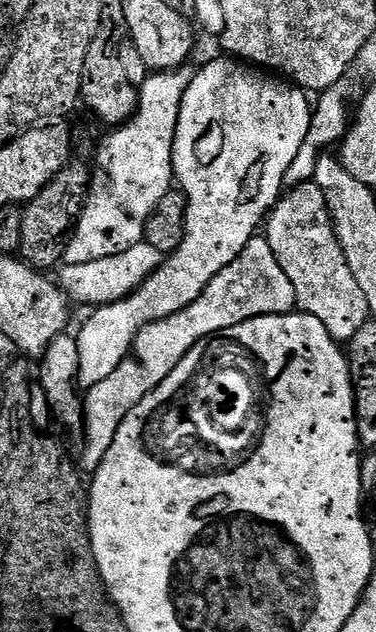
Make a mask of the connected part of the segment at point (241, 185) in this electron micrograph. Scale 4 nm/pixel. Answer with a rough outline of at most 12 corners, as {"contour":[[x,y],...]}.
{"contour":[[195,70],[170,161],[186,236],[76,331],[79,388],[259,234],[308,137],[303,88]]}

